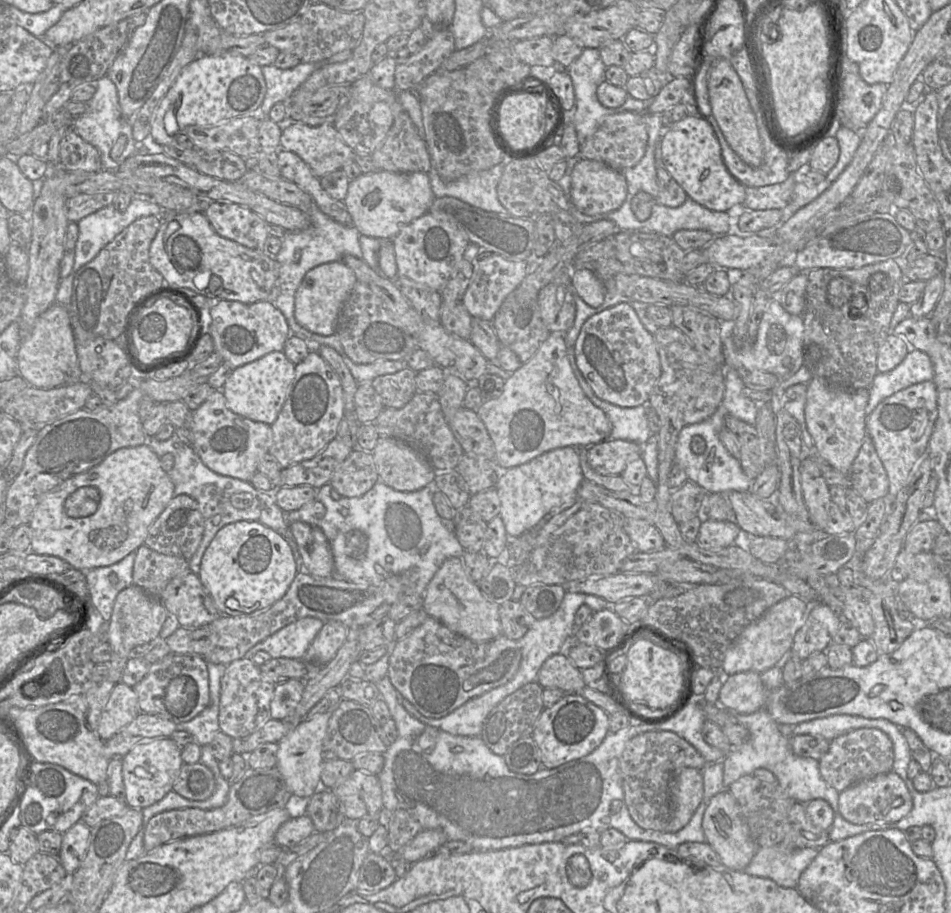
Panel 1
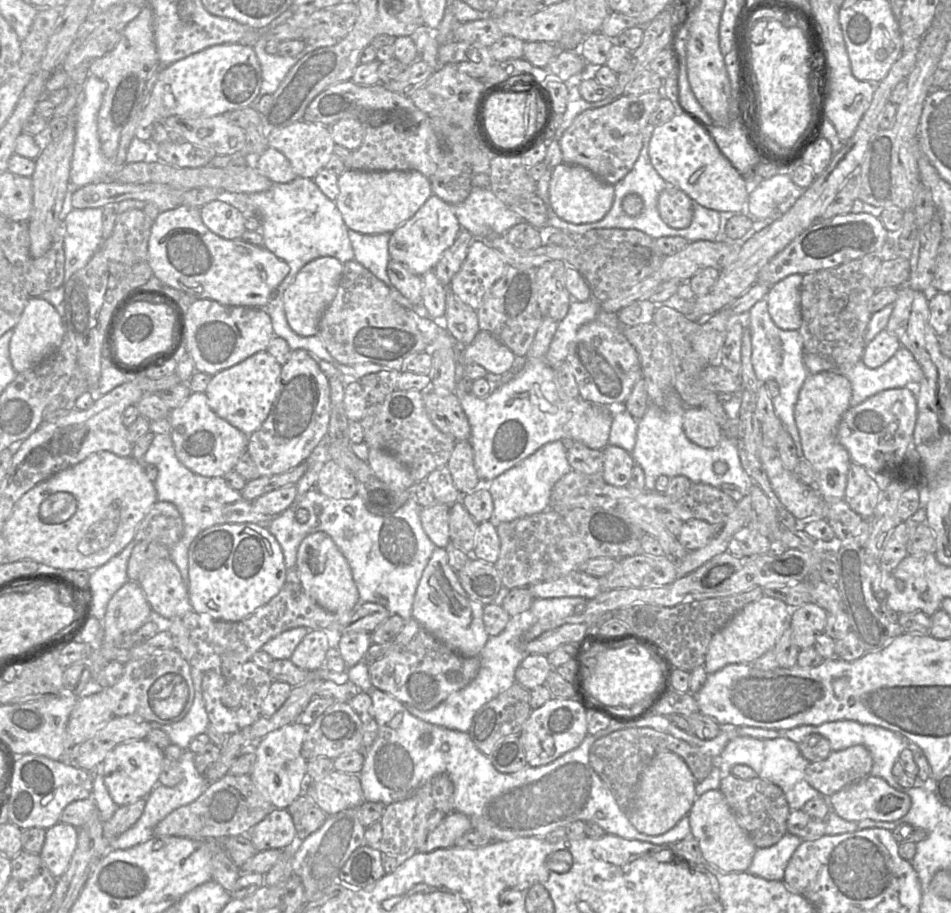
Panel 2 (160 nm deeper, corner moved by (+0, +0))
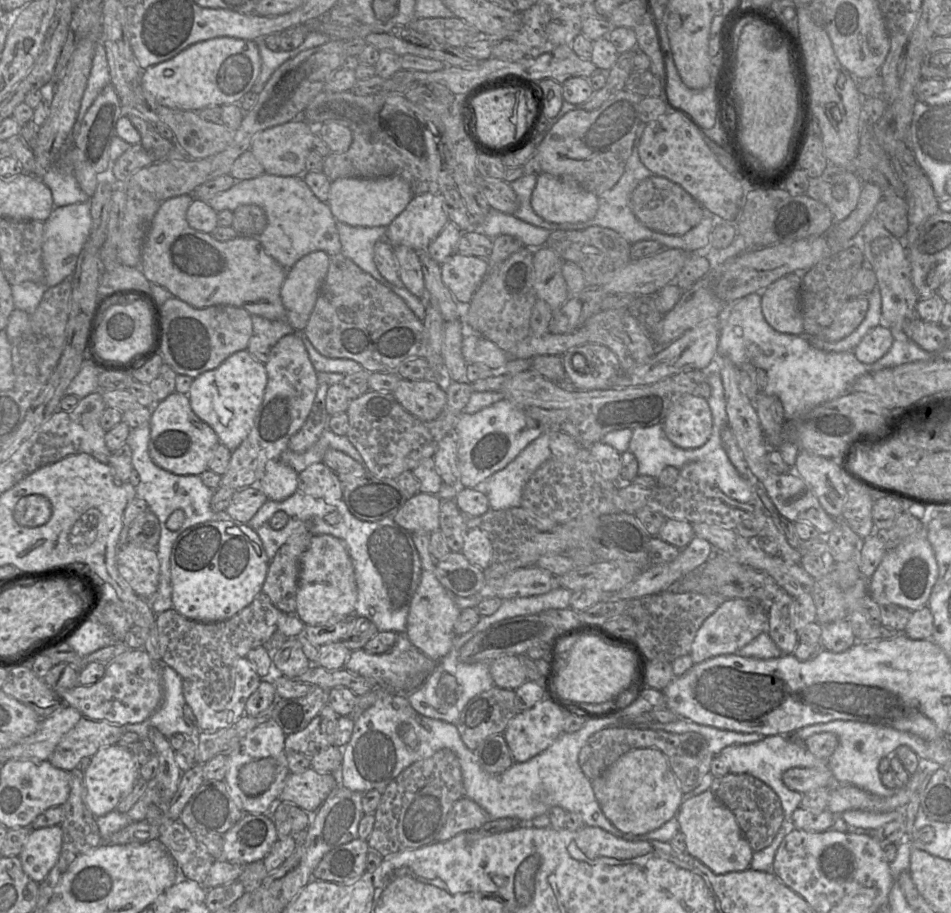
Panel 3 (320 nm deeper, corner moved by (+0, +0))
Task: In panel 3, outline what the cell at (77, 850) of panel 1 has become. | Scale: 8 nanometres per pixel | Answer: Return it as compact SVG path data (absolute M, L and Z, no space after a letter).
M58 826L32 829L18 858L23 871L35 882L42 882L57 863L63 831Z

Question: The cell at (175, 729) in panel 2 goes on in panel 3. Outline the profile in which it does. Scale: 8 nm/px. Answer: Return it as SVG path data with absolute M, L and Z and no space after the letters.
M162 665L161 681L163 687L161 705L146 720L145 728L148 732L156 728L167 739L177 733L190 735L191 739L196 739L197 734L186 724L183 717L183 708L186 705L182 689L183 679L171 667Z

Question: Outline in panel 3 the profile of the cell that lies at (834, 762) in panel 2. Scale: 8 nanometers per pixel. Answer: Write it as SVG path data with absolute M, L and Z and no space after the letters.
M828 764L813 768L791 768L784 772L782 780L789 789L802 794L835 785Z

